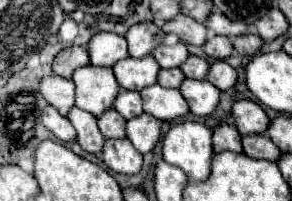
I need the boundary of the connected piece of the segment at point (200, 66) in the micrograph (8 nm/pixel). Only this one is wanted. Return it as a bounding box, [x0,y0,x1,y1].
[181,57,209,79]

